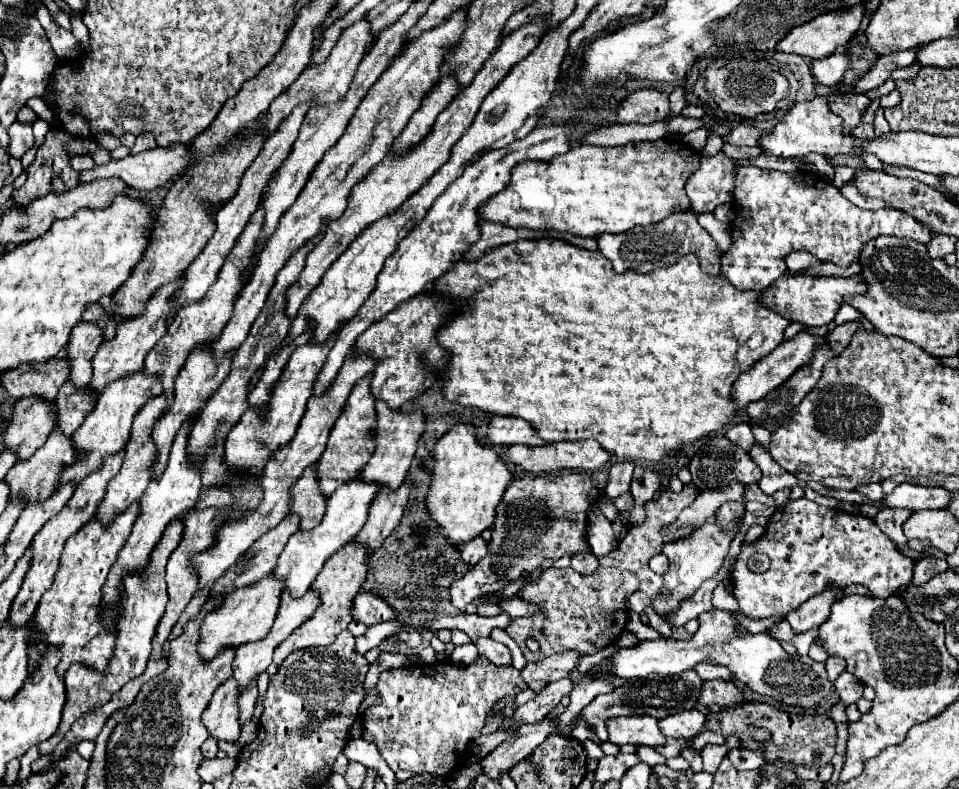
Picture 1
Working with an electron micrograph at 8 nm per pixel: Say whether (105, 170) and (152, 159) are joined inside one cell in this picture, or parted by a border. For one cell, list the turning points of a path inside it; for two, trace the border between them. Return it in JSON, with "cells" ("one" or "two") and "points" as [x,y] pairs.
{"cells":"one","points":[[145,155]]}

